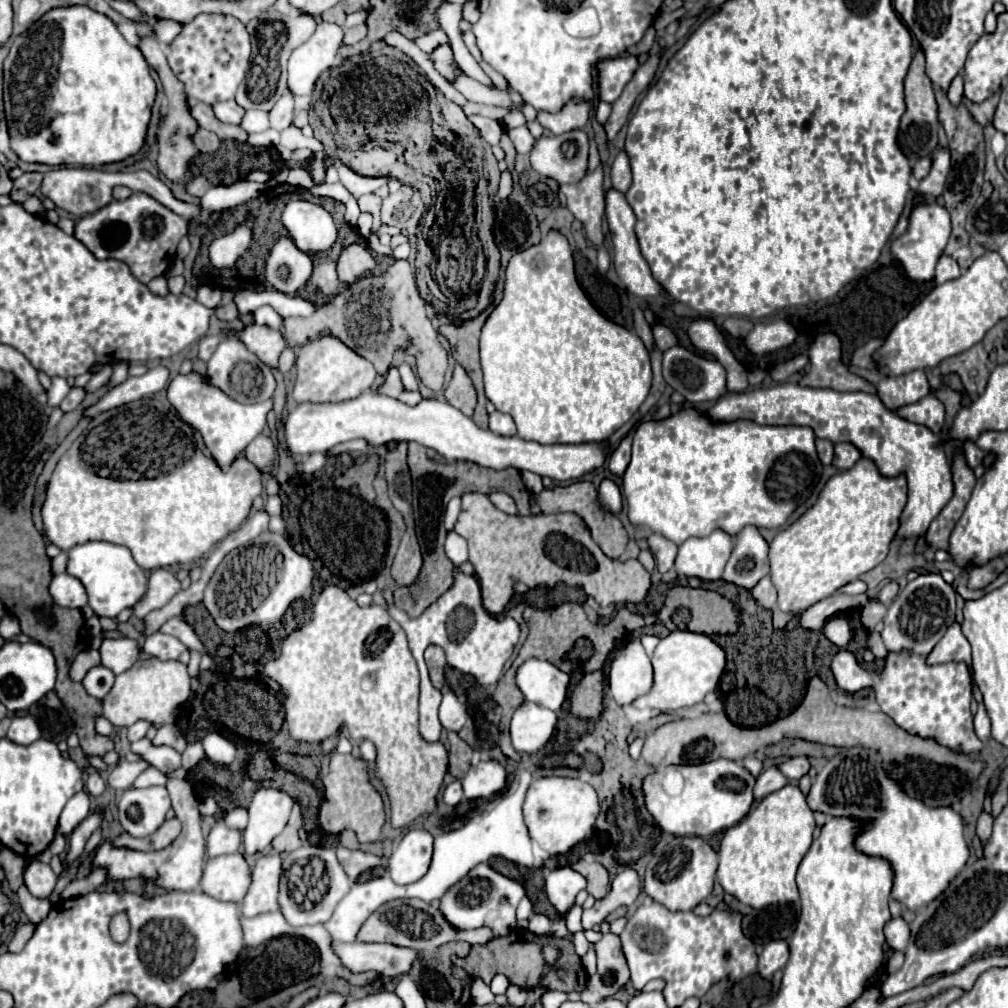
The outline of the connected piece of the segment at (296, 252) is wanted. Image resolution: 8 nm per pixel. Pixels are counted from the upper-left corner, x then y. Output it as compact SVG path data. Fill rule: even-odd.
M289 238L277 240L267 258L267 282L285 294L295 294L305 286L313 270L311 258L301 252Z

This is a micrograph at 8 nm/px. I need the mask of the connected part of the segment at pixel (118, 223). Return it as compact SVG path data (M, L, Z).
M141 192L123 202L113 200L99 212L77 220L73 232L73 236L83 242L97 260L115 258L125 262L133 276L143 284L147 284L151 278L163 276L171 268L175 260L175 248L185 234L187 222L183 216L171 212L155 198Z

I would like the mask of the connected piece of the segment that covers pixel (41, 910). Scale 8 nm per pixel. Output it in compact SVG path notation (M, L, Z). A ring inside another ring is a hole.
M25 884L19 886L17 896L19 896L19 904L21 904L23 912L27 914L27 918L29 918L33 924L35 924L35 922L41 922L41 920L49 914L49 910L51 910L49 900L37 900L35 896L29 894L29 890L25 888Z

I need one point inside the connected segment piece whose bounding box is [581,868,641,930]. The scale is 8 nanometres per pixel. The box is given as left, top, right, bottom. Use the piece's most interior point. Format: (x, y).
(626, 887)

